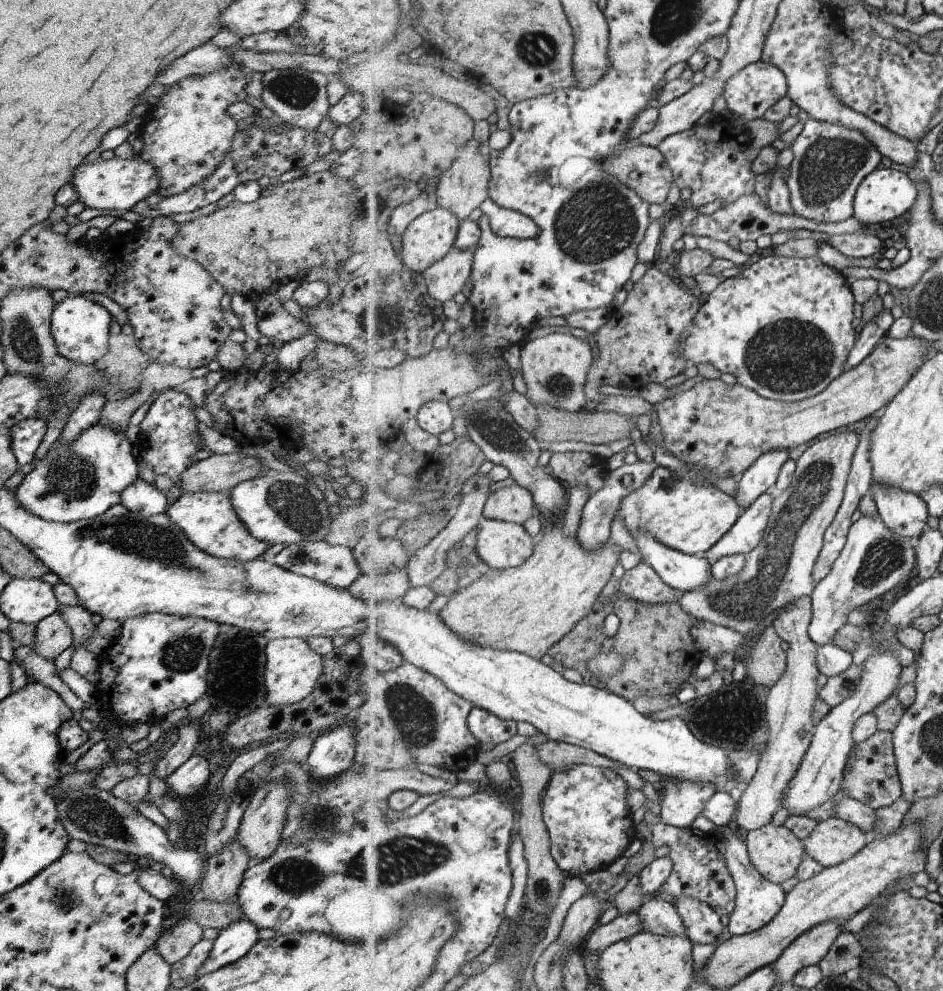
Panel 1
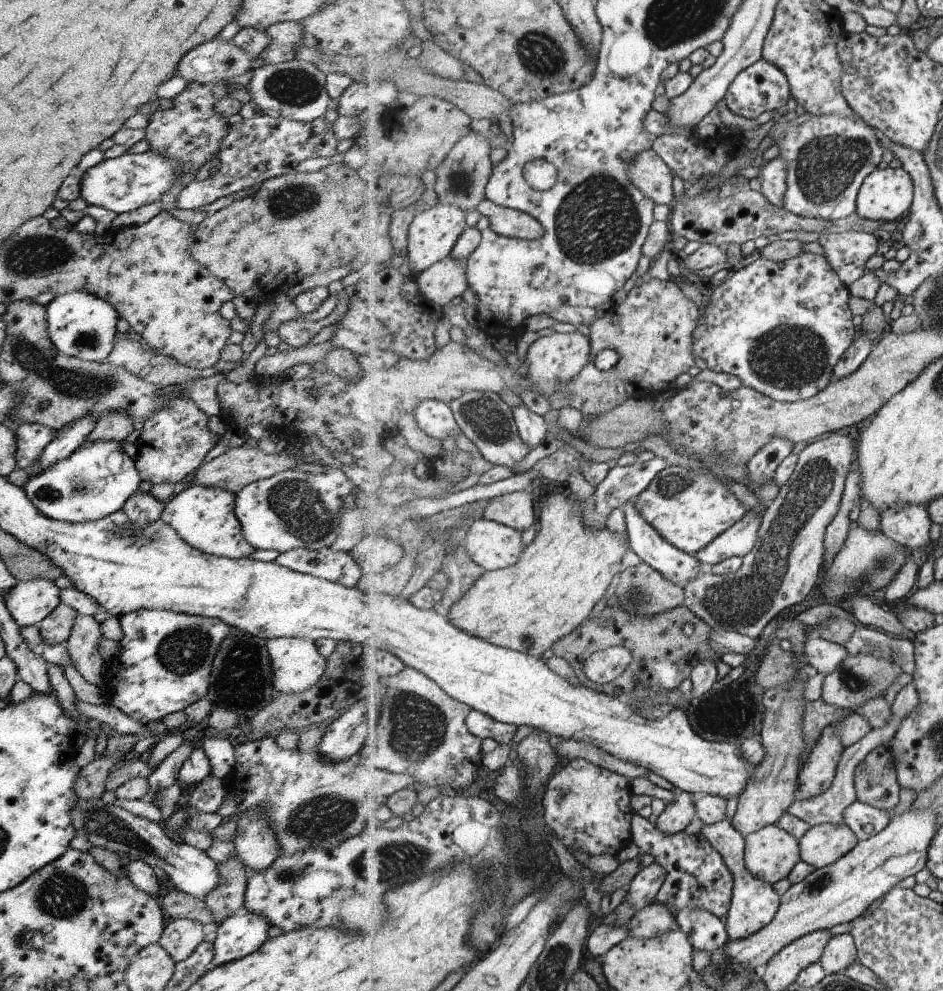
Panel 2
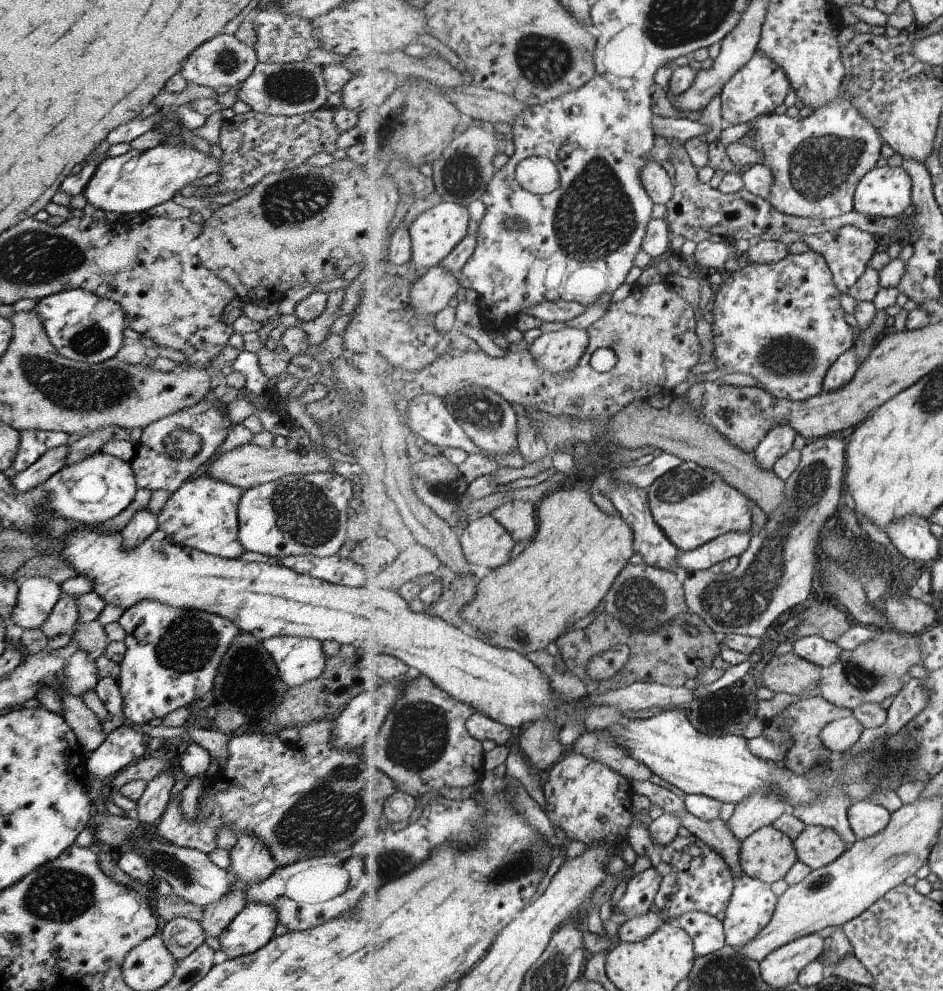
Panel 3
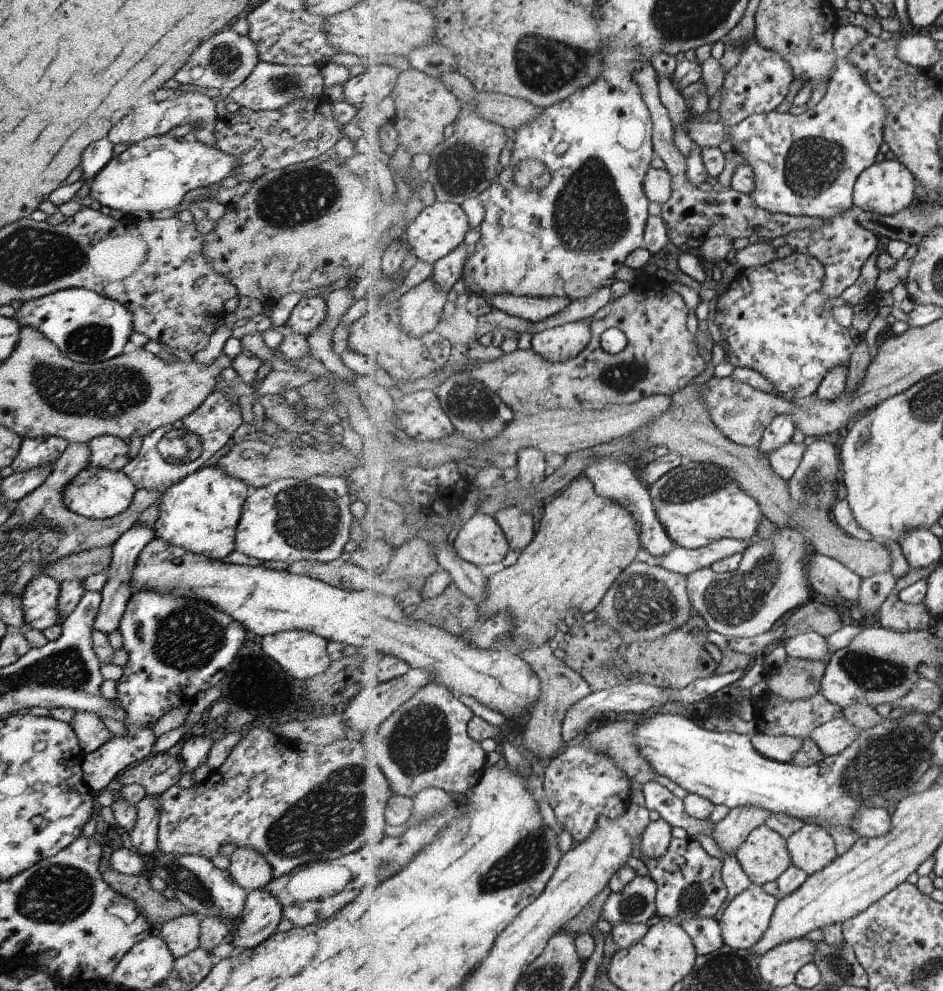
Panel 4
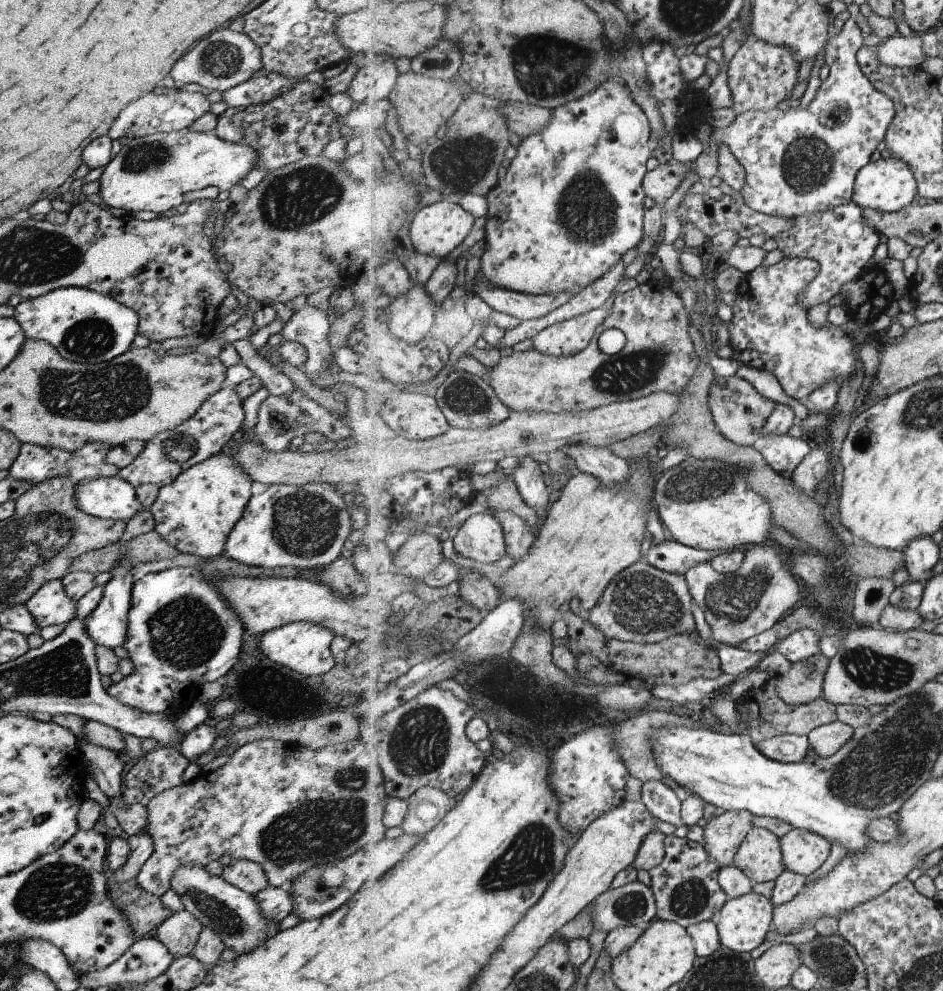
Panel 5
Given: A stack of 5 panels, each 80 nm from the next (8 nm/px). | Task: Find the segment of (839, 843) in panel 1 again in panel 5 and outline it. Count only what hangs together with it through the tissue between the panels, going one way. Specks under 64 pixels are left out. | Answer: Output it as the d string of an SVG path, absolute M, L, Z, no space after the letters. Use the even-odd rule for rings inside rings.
M794 828L781 838L786 870L807 877L817 872L831 855L834 844L825 836Z

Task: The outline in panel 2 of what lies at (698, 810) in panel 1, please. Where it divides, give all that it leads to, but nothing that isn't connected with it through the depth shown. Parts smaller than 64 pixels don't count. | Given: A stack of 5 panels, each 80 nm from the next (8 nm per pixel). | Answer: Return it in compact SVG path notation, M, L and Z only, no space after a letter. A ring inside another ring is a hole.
M675 788L674 792L675 800L665 806L656 821L657 828L667 836L673 836L685 830L691 822L697 819L697 810L695 810L697 795L681 791L679 788Z

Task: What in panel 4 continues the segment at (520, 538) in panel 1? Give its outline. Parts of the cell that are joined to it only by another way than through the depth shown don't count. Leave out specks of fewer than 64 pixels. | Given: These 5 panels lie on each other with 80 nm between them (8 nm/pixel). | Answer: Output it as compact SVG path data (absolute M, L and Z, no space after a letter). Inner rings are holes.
M476 512L456 534L454 547L459 556L479 566L503 562L510 544L495 515Z

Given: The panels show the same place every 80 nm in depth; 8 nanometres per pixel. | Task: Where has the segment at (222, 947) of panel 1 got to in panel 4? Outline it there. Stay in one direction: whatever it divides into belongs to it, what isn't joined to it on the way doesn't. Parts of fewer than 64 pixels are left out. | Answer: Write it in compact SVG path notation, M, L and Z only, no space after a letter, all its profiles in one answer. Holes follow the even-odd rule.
M262 889L249 892L245 899L243 918L231 936L230 944L235 949L234 953L254 948L272 936L273 930L282 920L281 910L281 904L271 892Z

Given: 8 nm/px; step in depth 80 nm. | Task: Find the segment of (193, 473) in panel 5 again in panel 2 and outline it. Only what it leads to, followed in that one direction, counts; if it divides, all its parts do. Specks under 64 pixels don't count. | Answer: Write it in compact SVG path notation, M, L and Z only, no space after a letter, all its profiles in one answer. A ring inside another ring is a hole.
M191 485L164 504L160 519L167 523L177 536L190 547L201 552L240 559L255 549L243 538L239 521L234 515L234 496L229 491Z

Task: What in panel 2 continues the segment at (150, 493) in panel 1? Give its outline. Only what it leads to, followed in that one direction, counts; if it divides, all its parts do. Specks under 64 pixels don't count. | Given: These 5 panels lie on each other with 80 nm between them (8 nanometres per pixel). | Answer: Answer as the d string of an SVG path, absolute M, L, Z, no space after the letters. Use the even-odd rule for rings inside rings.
M135 490L127 497L121 509L139 530L146 524L159 519L163 507L163 501L156 500L149 491Z

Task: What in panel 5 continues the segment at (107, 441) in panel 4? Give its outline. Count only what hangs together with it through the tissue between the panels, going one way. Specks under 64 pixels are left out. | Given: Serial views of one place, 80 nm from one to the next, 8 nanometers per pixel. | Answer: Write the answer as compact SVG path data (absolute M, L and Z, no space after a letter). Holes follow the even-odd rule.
M20 444L18 456L8 469L9 478L15 480L23 480L32 485L39 484L45 480L51 480L55 476L61 478L69 478L71 482L83 482L91 478L113 477L117 475L119 469L113 464L105 462L105 454L111 450L109 444L85 444L83 448L74 452L65 452L57 450L57 448L41 448L41 446L33 446L31 444Z

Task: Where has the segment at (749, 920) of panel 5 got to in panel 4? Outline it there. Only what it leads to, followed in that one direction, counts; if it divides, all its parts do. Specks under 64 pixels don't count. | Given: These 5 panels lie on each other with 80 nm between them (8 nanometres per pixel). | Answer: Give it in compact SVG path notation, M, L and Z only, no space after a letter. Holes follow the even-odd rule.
M751 884L731 901L720 919L725 945L735 950L753 950L770 928L779 898L765 892L763 885Z

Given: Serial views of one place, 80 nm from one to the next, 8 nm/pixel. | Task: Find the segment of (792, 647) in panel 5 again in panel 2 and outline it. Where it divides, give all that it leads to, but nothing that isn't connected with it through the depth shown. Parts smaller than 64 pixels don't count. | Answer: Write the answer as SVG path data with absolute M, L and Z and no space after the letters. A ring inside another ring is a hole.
M808 638L805 644L805 658L810 662L813 671L830 675L847 660L849 652L839 643L827 639Z

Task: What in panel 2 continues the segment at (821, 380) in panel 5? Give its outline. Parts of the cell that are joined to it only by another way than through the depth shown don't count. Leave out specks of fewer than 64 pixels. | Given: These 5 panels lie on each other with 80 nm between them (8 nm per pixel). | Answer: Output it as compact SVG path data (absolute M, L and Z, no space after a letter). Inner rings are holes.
M803 253L802 255L784 261L774 261L760 257L746 267L737 267L727 279L720 282L710 290L710 303L704 308L700 322L694 332L694 353L696 357L707 362L707 366L718 373L731 373L737 375L745 387L758 390L776 401L795 403L813 398L818 392L825 390L833 381L836 364L844 357L847 349L854 343L855 324L854 312L851 310L850 288L843 282L830 260L824 255Z

